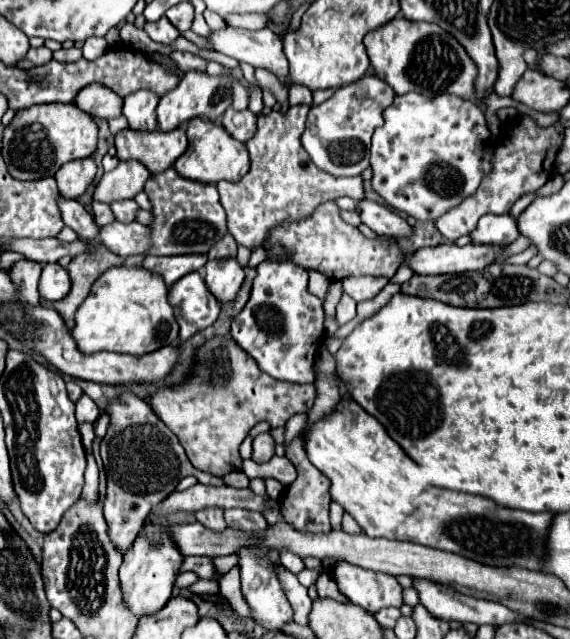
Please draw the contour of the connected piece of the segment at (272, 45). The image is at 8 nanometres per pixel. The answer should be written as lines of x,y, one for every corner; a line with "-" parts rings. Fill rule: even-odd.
224,28
212,32
208,38
216,52
232,56
240,62
248,62
254,68
264,68
272,72
284,86
288,84
288,60
282,52
282,42
270,30
238,30
238,28

